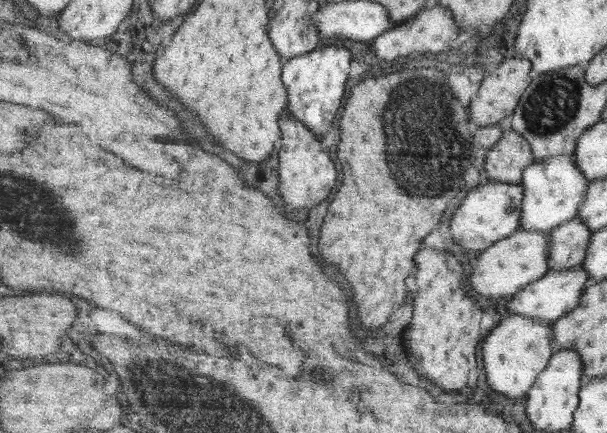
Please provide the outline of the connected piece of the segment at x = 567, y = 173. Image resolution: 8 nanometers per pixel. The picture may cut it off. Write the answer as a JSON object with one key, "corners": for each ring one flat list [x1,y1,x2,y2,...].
{"corners":[[554,155,527,166,519,185,523,188,521,227,524,231,549,232,576,217,586,195,588,180,577,166,574,155]]}

